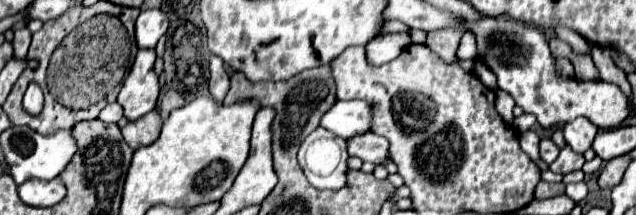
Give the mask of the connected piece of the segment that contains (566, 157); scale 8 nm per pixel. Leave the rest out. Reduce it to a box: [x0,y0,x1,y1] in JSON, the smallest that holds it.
[549,145,585,173]

